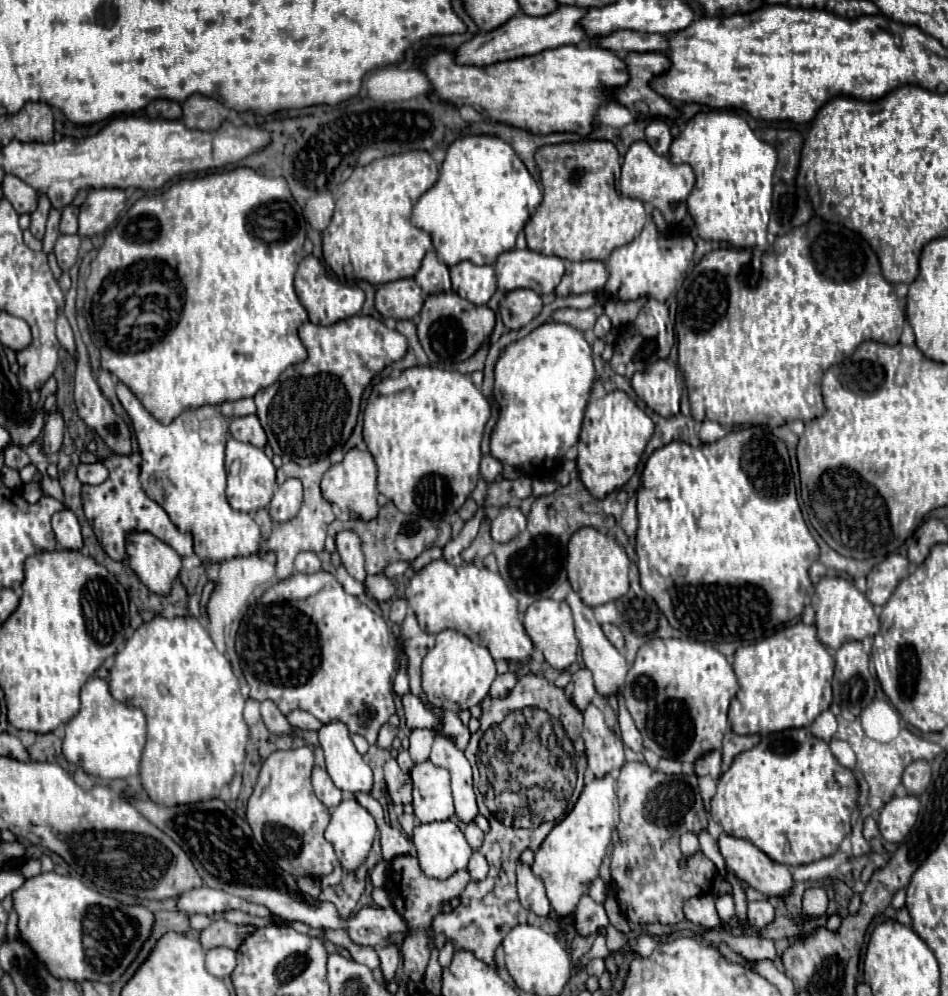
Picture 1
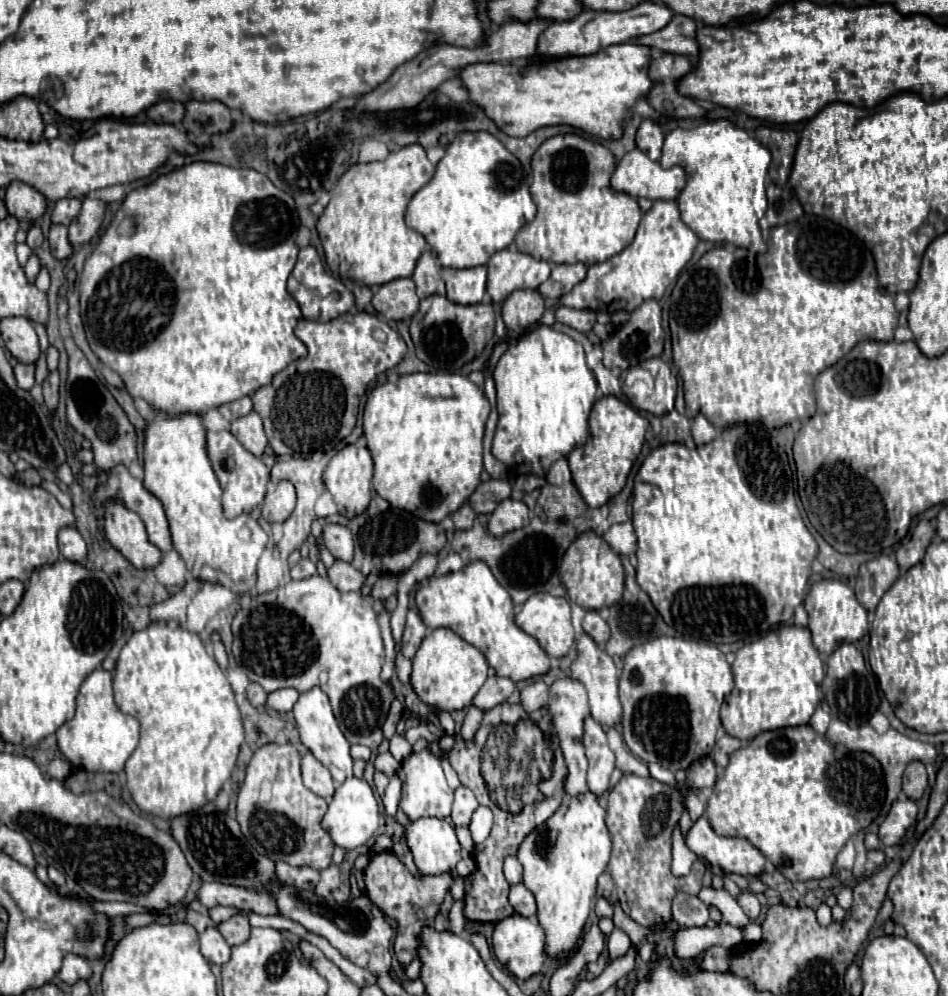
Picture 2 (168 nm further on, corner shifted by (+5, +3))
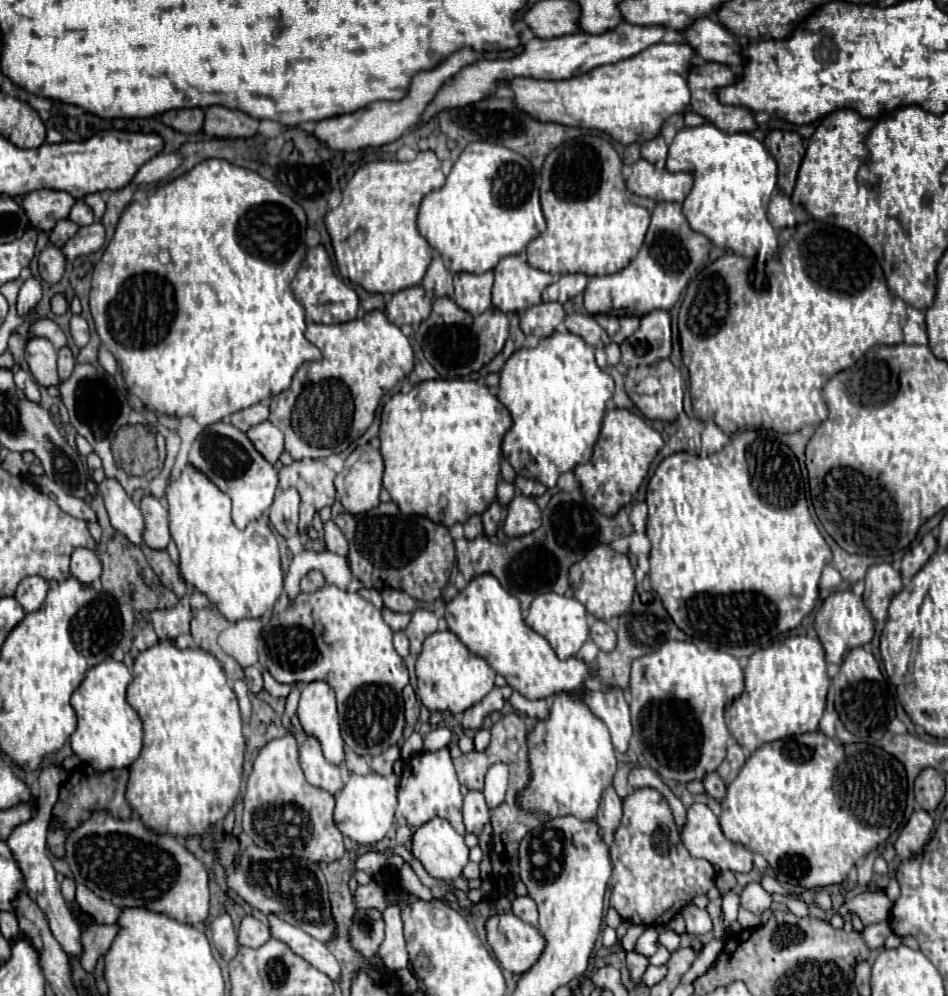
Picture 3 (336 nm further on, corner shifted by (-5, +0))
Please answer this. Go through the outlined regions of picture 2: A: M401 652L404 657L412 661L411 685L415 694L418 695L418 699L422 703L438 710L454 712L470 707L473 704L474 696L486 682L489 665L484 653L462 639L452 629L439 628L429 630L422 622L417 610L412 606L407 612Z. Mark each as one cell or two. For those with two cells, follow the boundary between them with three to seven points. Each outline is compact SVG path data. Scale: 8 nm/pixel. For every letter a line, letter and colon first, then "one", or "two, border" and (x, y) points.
A: two, border (429, 630), (423, 637), (411, 660)

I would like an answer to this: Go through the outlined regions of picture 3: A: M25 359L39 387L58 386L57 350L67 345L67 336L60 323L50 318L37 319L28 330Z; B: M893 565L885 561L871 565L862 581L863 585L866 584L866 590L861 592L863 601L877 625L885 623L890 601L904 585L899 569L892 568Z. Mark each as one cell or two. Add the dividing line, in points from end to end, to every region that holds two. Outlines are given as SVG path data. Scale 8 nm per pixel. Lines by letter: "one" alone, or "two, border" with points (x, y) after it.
A: two, border (29, 339), (32, 337), (45, 337), (56, 350)
B: one

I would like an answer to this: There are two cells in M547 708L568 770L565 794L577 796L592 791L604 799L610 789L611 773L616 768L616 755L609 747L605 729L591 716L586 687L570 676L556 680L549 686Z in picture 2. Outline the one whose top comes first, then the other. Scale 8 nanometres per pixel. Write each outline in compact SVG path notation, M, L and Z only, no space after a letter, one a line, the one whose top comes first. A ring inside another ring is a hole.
M570 676L556 680L549 686L547 708L550 710L555 734L559 739L559 745L561 746L563 758L565 759L568 770L565 794L573 796L583 794L589 791L587 786L587 770L589 764L582 743L584 734L583 722L586 717L591 716L586 687L584 687L581 681L573 679Z
M592 716L584 719L584 734L582 743L588 760L587 786L588 790L601 799L609 791L611 773L616 768L616 755L610 749L606 731Z

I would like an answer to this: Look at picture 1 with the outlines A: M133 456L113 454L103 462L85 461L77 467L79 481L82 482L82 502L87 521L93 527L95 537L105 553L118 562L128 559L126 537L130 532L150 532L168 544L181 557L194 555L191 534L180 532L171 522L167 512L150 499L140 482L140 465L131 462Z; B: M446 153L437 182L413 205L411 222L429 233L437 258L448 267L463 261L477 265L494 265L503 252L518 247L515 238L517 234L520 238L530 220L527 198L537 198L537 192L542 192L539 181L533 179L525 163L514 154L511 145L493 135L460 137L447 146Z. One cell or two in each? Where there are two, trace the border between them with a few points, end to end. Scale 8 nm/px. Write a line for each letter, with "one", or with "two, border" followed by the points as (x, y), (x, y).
A: two, border (102, 462), (108, 472), (108, 476), (101, 483), (84, 484)
B: one

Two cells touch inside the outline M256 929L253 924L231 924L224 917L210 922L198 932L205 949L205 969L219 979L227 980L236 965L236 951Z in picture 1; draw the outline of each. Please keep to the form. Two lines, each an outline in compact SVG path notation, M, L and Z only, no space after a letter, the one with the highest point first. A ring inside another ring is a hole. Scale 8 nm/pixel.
M221 917L215 922L210 922L203 931L198 932L198 940L205 951L216 946L224 946L237 951L240 944L255 929L253 924L231 924L224 917Z
M216 946L205 953L205 969L219 979L227 980L236 965L236 951Z

